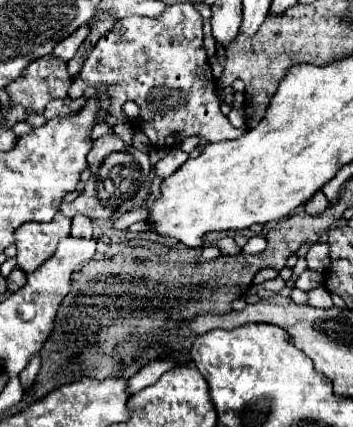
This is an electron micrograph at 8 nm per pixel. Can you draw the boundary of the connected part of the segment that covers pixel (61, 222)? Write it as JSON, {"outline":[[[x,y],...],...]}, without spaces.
{"outline":[[[60,211],[48,223],[24,223],[16,229],[16,247],[18,247],[18,265],[32,273],[46,259],[52,257],[60,239],[70,235],[70,219]]]}

